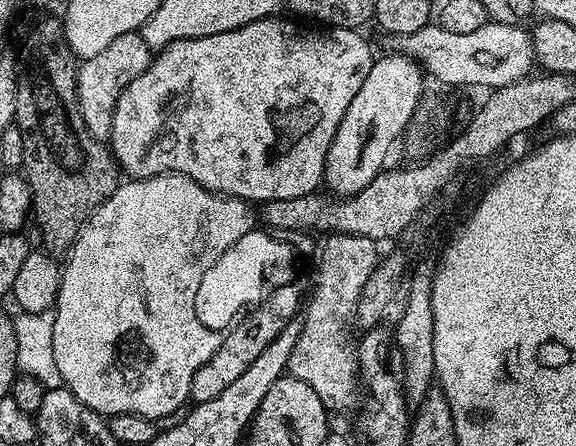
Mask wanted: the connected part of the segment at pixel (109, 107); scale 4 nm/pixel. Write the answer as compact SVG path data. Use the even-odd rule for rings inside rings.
M137 31L118 35L118 39L114 39L114 43L110 43L110 47L105 47L98 55L83 58L79 62L76 70L78 101L90 135L94 135L102 142L107 142L111 138L116 104L122 91L127 85L134 83L134 79L138 79L138 75L142 75L151 67L153 56L154 50Z

